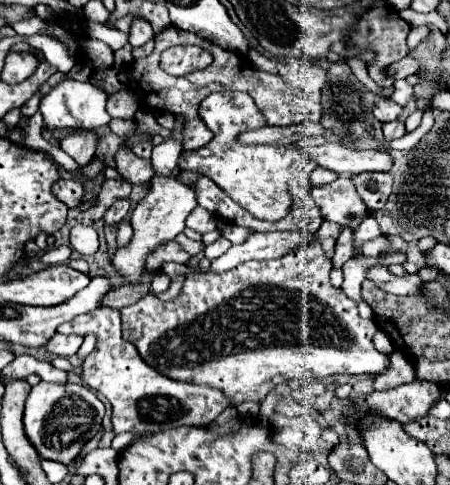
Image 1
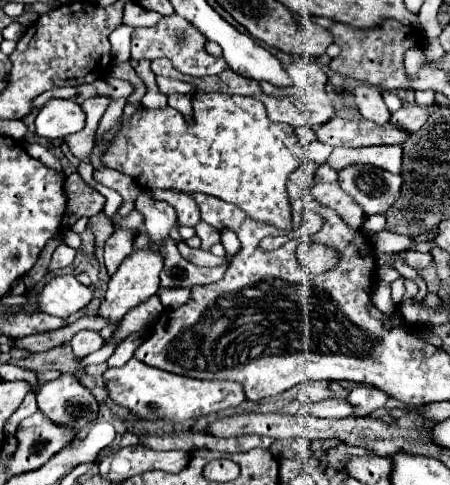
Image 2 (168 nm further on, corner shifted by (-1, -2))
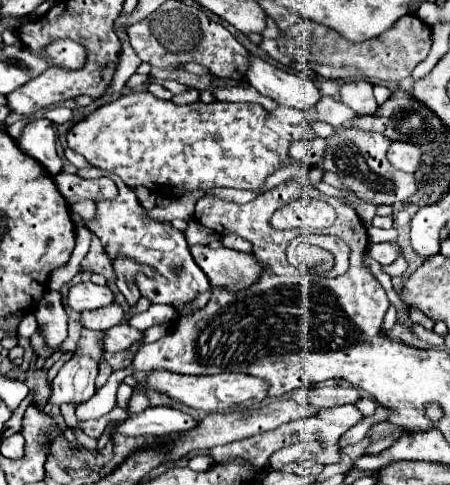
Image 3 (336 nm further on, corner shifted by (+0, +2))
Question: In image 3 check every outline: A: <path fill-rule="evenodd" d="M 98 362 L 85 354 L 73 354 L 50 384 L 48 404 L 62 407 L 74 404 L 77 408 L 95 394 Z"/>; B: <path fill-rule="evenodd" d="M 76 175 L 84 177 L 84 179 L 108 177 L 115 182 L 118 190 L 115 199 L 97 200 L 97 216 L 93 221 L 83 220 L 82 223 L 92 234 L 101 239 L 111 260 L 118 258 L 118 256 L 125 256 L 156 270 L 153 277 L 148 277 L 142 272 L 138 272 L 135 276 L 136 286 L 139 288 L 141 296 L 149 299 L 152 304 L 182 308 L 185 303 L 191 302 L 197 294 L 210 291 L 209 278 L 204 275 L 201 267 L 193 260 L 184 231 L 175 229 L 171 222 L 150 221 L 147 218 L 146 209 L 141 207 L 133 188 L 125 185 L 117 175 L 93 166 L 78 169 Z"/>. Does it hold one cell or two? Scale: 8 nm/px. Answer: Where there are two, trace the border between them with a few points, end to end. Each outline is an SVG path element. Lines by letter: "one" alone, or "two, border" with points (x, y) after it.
A: one
B: one

